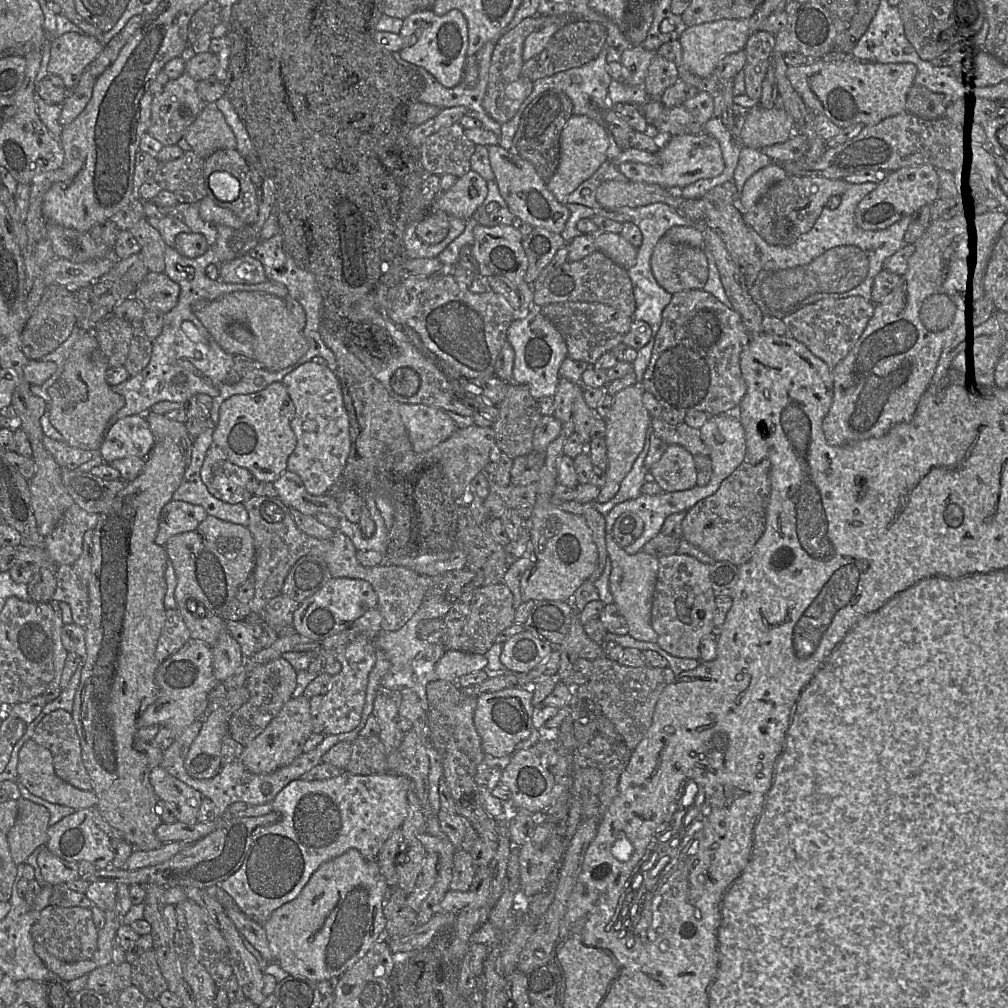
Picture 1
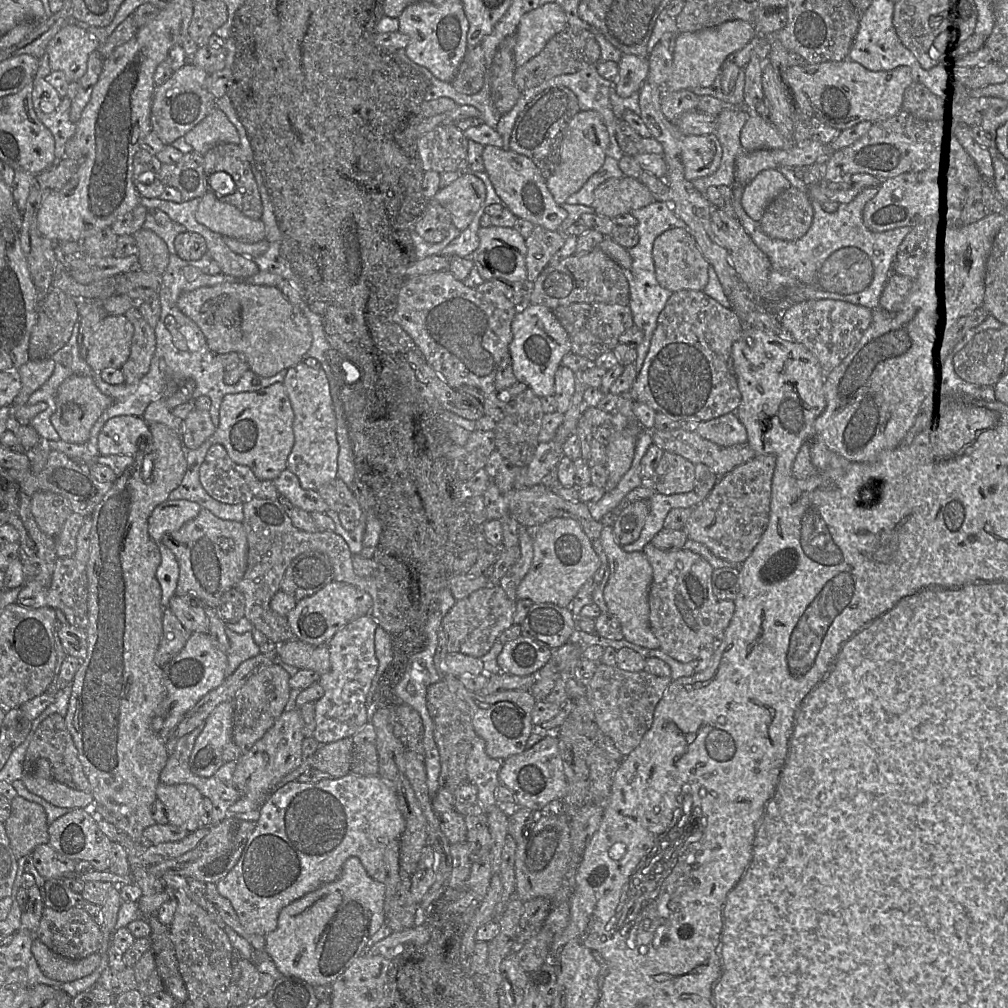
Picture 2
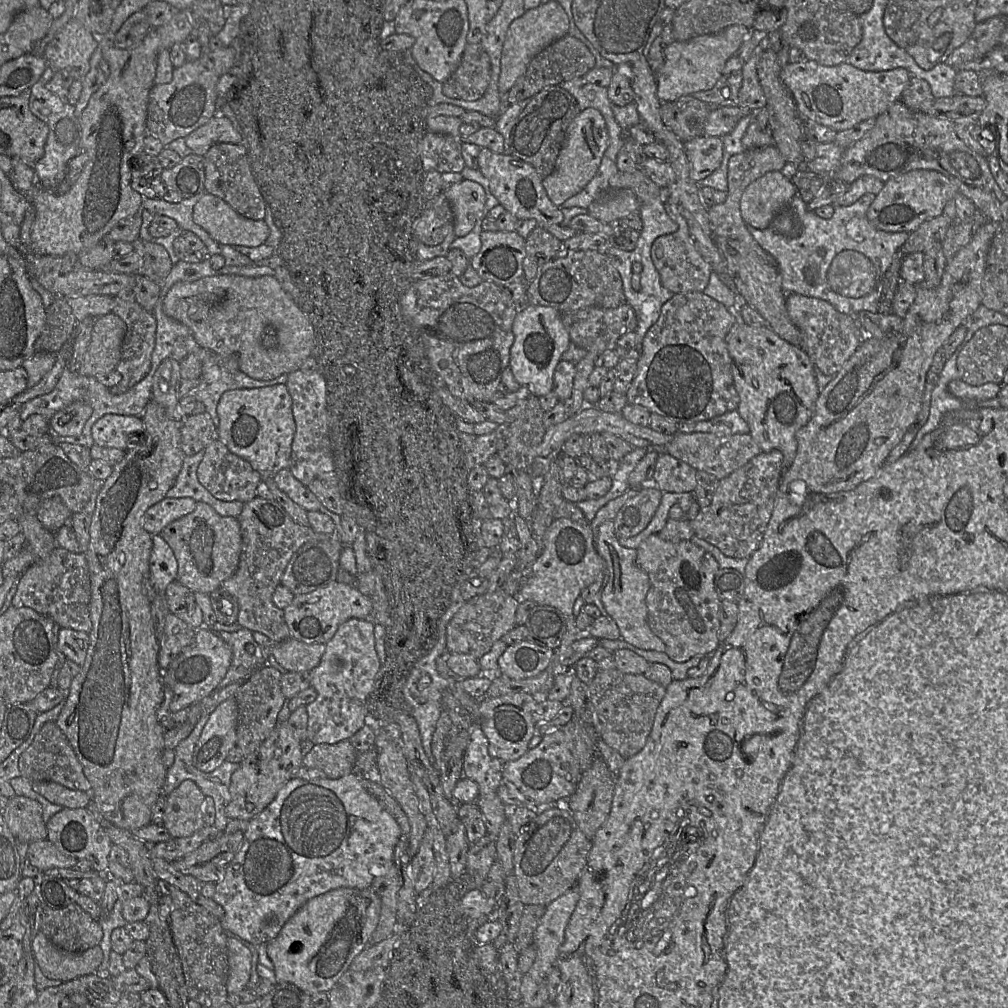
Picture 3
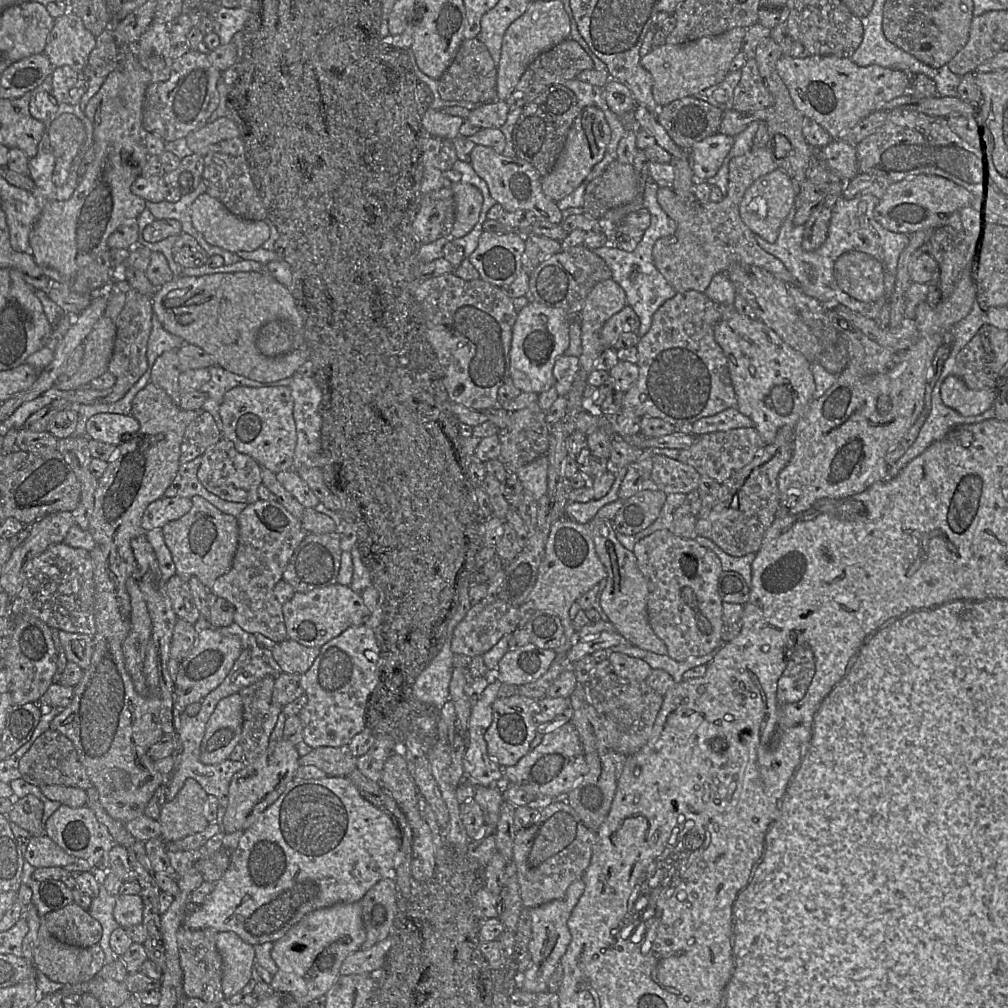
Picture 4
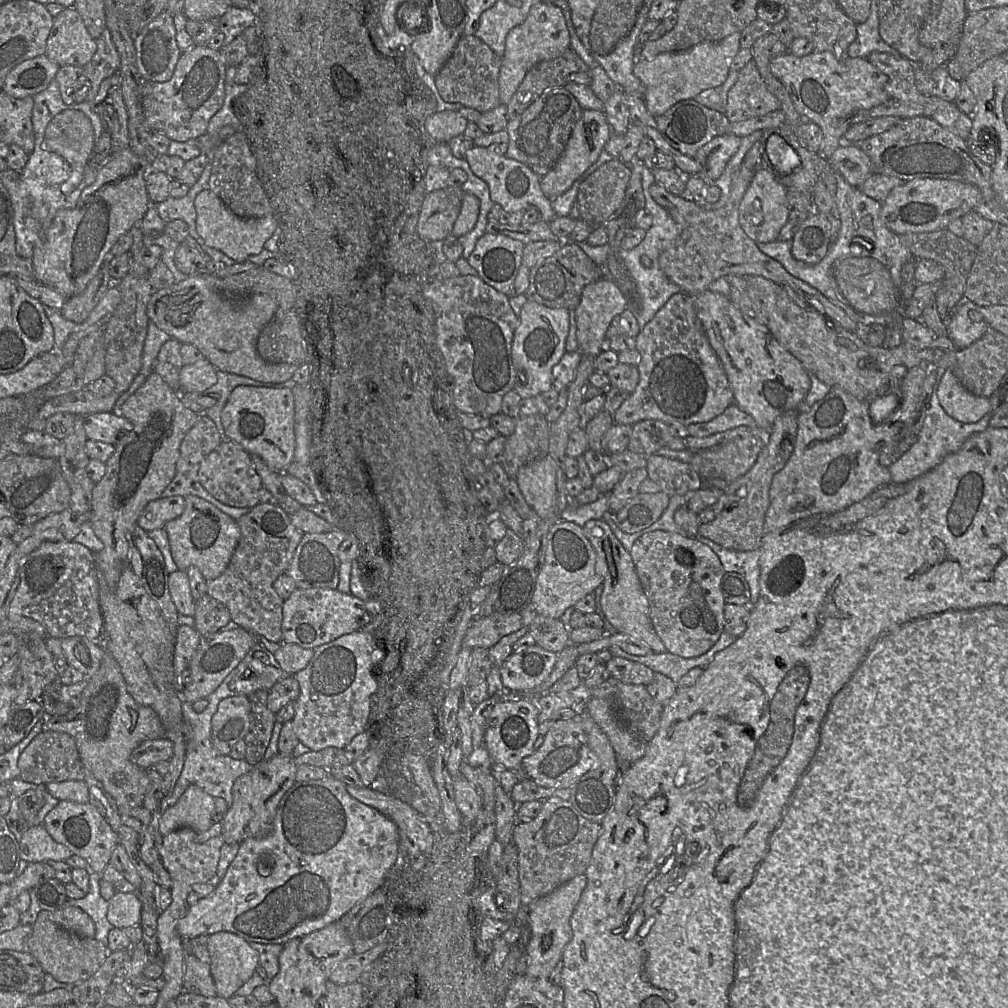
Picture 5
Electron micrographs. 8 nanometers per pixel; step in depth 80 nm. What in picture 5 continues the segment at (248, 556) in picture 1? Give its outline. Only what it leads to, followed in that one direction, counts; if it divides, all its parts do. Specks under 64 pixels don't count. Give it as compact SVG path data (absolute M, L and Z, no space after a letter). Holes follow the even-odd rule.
M194 495L185 496L186 507L176 519L168 521L164 529L168 535L172 558L179 570L190 566L199 569L206 581L219 577L227 568L240 538L237 521L213 504Z

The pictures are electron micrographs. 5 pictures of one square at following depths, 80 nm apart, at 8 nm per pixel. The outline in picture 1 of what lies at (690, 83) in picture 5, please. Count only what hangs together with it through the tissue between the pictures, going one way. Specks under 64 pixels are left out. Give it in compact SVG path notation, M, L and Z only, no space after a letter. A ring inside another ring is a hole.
M749 18L721 19L686 28L679 39L683 67L701 78L710 76L724 56L745 49L751 35L749 22Z

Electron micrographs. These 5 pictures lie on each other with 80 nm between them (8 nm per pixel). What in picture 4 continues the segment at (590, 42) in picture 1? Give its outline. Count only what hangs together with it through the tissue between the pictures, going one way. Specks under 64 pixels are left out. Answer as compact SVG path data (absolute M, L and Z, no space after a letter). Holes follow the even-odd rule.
M569 37L551 49L539 54L529 64L518 84L507 98L507 106L510 111L523 107L549 86L554 84L564 84L566 81L573 80L580 72L594 69L593 66L593 61L586 51L578 42Z

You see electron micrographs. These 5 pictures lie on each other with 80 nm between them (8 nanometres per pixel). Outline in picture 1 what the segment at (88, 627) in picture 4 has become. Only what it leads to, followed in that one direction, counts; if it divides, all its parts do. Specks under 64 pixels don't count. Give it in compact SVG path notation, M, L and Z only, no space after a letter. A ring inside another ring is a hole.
M73 565L57 566L56 590L51 603L60 602L70 606L73 623L85 628L89 621L88 585L82 583Z

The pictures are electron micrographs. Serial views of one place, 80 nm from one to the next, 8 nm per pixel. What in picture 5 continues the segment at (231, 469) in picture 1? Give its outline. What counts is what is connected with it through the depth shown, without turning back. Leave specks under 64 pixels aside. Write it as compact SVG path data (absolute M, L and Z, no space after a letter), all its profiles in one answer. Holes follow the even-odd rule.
M223 440L199 463L198 480L214 498L225 505L253 508L260 503L261 477L253 465L250 454L234 441Z

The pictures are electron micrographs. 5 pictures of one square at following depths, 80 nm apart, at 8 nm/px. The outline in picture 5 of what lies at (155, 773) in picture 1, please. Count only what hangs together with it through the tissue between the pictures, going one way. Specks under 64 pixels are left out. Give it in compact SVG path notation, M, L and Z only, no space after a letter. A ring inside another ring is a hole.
M188 786L178 801L163 812L159 822L161 835L182 827L191 828L196 833L208 830L213 824L213 799L198 786Z

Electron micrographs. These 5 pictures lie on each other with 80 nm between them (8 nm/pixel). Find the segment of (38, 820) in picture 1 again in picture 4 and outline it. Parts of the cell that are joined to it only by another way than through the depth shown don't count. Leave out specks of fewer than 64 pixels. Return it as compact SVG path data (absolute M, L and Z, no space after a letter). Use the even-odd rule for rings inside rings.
M34 795L15 799L10 812L7 814L10 822L26 830L31 837L46 834L42 816L43 803Z

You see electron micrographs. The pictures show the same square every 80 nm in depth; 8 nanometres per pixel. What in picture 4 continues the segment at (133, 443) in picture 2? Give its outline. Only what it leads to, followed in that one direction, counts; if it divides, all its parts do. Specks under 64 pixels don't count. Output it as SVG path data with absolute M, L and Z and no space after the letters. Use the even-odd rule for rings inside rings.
M99 413L86 422L85 436L90 440L119 446L127 441L140 428L132 415Z

